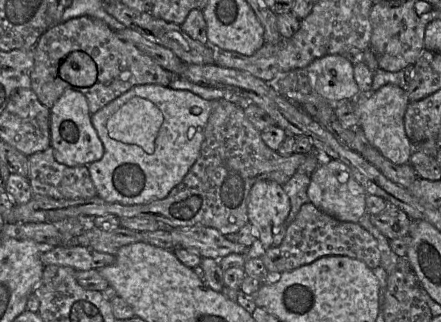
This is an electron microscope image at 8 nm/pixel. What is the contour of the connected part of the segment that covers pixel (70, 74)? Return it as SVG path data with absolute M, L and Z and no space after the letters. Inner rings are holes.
M71 52L61 63L60 78L74 87L90 87L97 80L97 67L89 55Z

